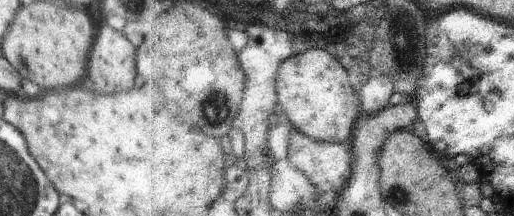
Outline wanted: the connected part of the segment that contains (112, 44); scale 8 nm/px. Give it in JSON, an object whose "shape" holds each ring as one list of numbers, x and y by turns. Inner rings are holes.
{"shape":[[102,26,96,34,94,48,90,52,88,76,98,88,106,90,130,90,134,86,132,64,136,58,136,48,130,44,130,37,116,32,110,26],[124,40,124,54,122,54]]}

